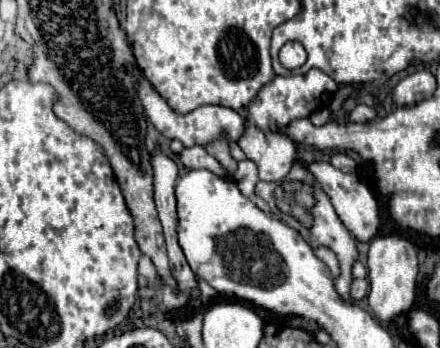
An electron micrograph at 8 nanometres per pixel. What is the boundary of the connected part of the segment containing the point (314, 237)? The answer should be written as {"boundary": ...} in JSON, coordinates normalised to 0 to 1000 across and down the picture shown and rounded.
{"boundary":[[[668,474],[668,486],[659,491],[659,503],[655,503],[655,514],[677,514],[677,520],[691,520],[691,526],[700,526],[709,543],[714,543],[714,572],[718,572],[718,583],[714,583],[714,595],[709,595],[709,606],[705,606],[705,624],[709,624],[709,652],[705,658],[695,658],[691,647],[682,647],[682,635],[677,629],[668,629],[668,624],[650,624],[650,618],[641,618],[668,658],[677,658],[682,670],[686,670],[686,681],[709,704],[709,710],[718,710],[718,704],[745,704],[764,733],[768,733],[768,750],[773,750],[773,773],[777,773],[777,784],[773,784],[773,796],[764,802],[764,836],[773,842],[773,853],[782,853],[782,859],[795,859],[795,842],[791,842],[791,830],[795,830],[795,807],[800,807],[800,790],[795,790],[795,773],[800,773],[800,756],[809,750],[809,739],[814,739],[814,721],[809,721],[809,693],[805,693],[805,681],[791,670],[791,658],[777,647],[777,635],[768,629],[768,618],[764,618],[764,606],[759,606],[759,595],[755,595],[755,583],[745,578],[745,566],[741,566],[741,555],[727,543],[727,532],[718,532],[718,514],[691,486],[691,480],[682,480],[682,474]]]}

